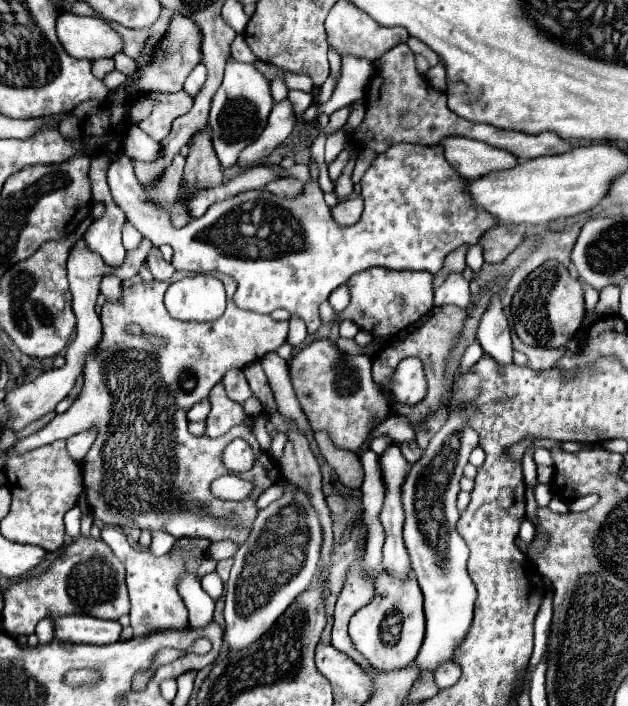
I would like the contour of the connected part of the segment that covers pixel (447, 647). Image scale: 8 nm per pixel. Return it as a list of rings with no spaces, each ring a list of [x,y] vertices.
[[[449,412],[445,426],[431,438],[427,450],[423,452],[423,458],[413,464],[403,484],[403,540],[411,556],[411,568],[423,592],[423,608],[427,618],[425,640],[413,662],[419,668],[419,676],[413,682],[411,690],[417,686],[423,672],[435,674],[435,670],[443,662],[453,660],[455,650],[467,636],[473,622],[477,588],[467,574],[469,550],[455,530],[455,524],[459,520],[459,510],[455,502],[463,468],[469,462],[469,454],[477,446],[477,442],[477,434],[467,426],[467,422],[455,412]]]

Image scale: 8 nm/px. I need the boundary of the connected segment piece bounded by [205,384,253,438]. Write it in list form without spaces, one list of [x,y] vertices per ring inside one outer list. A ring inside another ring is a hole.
[[[217,384],[210,391],[209,402],[211,402],[211,412],[207,416],[207,430],[205,430],[209,438],[219,438],[239,424],[247,424],[249,428],[253,428],[253,418],[245,414],[241,404],[227,398],[223,384]]]

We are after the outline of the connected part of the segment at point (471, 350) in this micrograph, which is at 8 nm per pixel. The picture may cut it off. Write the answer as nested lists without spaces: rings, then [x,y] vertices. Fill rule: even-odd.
[[[473,342],[467,350],[465,350],[465,354],[463,354],[463,358],[461,358],[461,364],[459,364],[459,374],[463,374],[463,372],[467,372],[479,358],[483,356],[483,348],[479,346],[479,342]]]

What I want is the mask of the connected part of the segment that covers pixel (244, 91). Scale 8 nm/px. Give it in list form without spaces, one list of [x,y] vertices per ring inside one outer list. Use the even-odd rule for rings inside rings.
[[[229,56],[223,84],[213,96],[211,114],[209,114],[213,148],[221,160],[221,166],[225,168],[233,166],[239,154],[259,138],[259,134],[267,124],[271,108],[273,108],[273,98],[269,92],[269,80],[253,64],[243,64],[237,62],[233,56]]]

